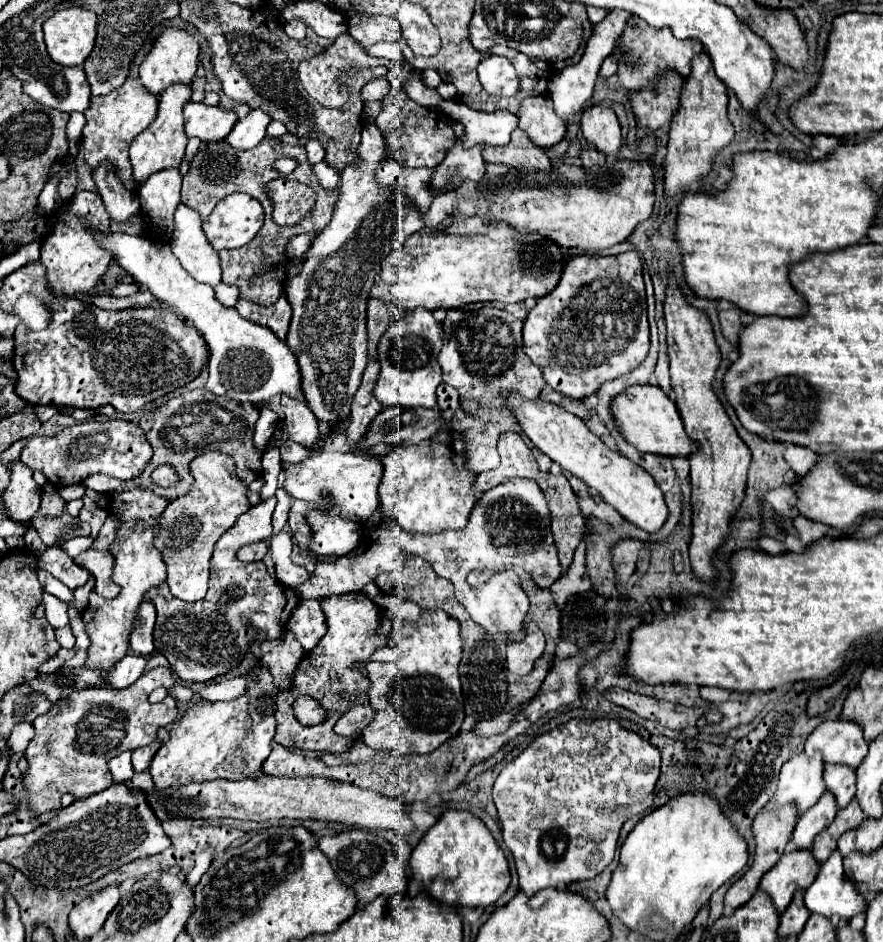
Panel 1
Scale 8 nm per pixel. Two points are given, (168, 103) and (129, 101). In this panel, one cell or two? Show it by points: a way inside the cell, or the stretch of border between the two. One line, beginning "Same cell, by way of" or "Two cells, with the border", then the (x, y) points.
Two cells, with the border (136, 181), (133, 177), (133, 166), (131, 165), (129, 149), (131, 143), (133, 142), (133, 139), (136, 139), (157, 118), (159, 108), (158, 96)

